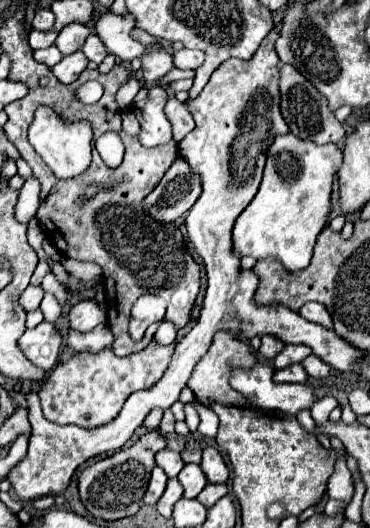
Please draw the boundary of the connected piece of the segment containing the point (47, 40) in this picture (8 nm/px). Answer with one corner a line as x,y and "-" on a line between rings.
33,29
29,33
29,45
31,45
31,49
45,49
45,47
53,45
55,37
57,37
57,33
53,29
51,31
35,31

